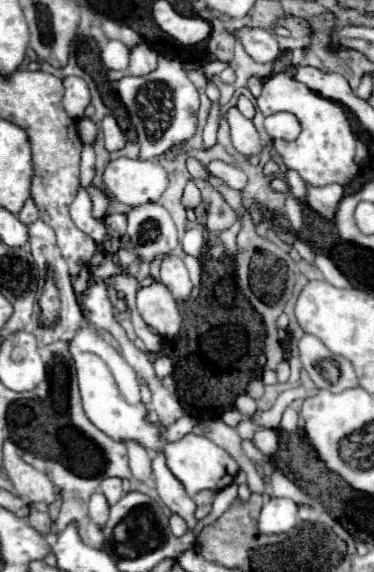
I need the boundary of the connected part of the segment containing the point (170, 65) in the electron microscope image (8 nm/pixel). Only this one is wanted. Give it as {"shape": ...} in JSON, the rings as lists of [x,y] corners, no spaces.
{"shape":[[[160,57],[156,71],[142,77],[124,77],[118,81],[118,95],[126,105],[132,125],[138,133],[140,159],[162,157],[174,147],[184,145],[198,129],[198,91],[190,83],[182,65],[174,57]]]}

